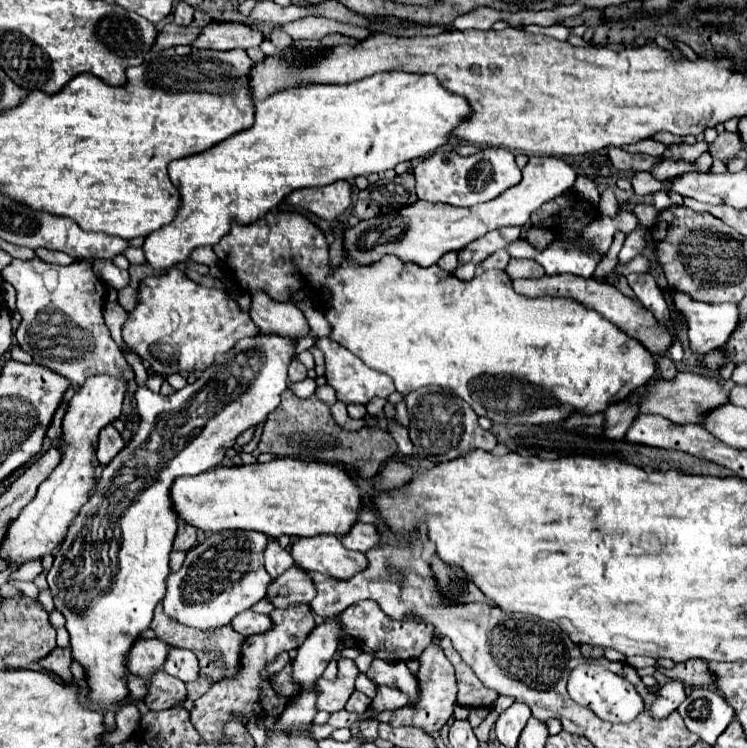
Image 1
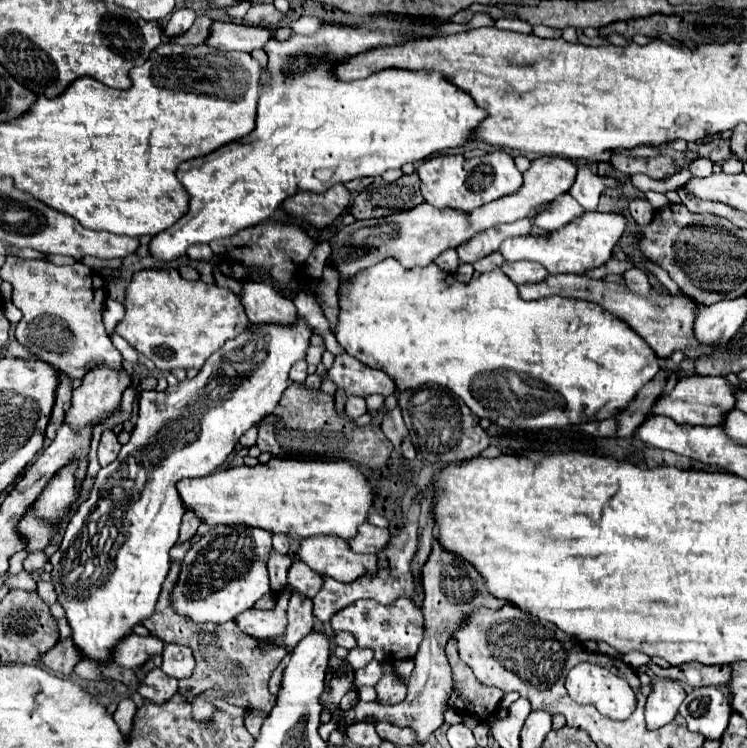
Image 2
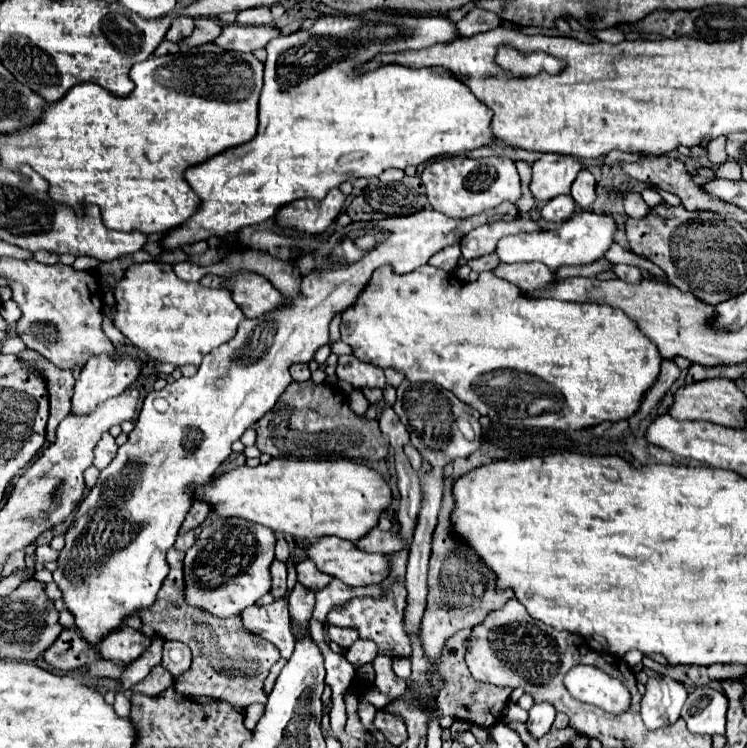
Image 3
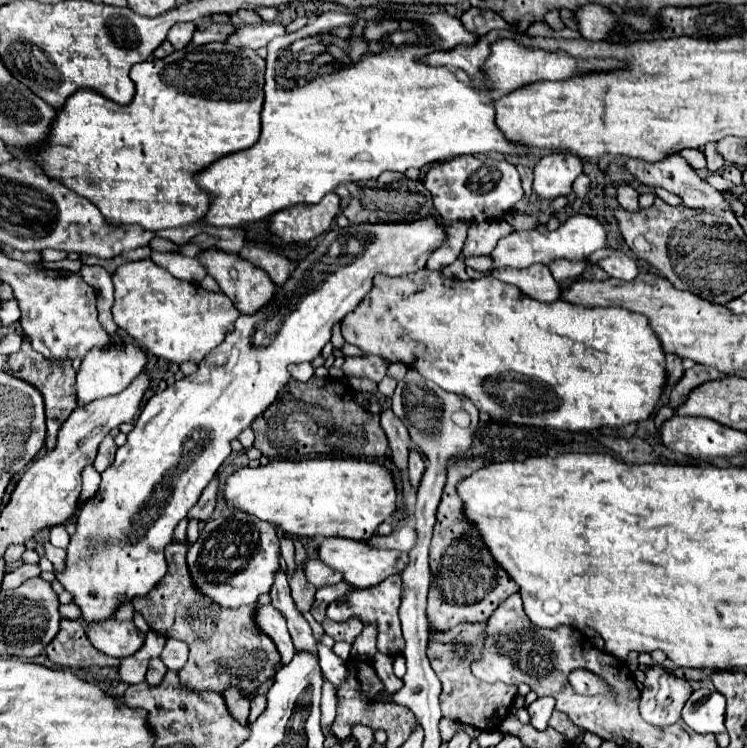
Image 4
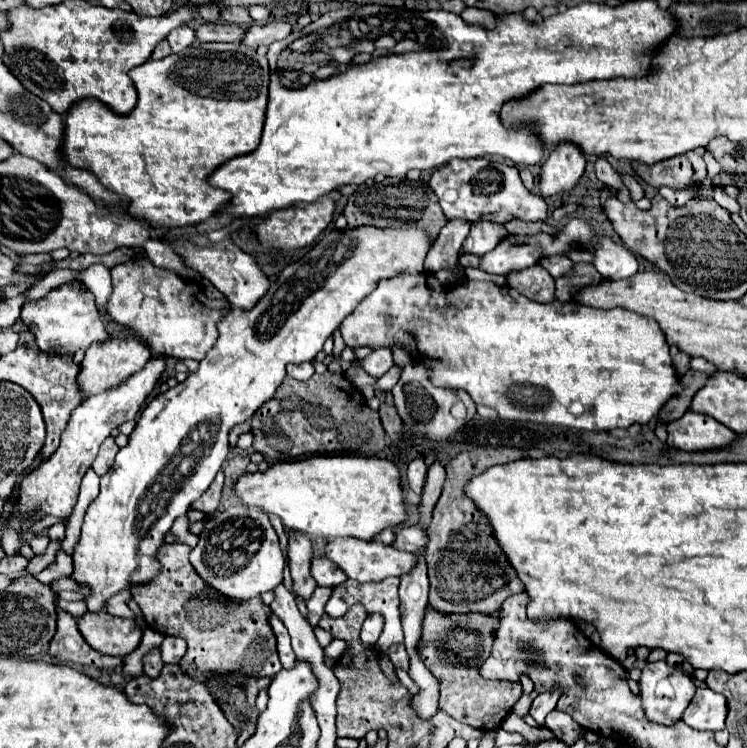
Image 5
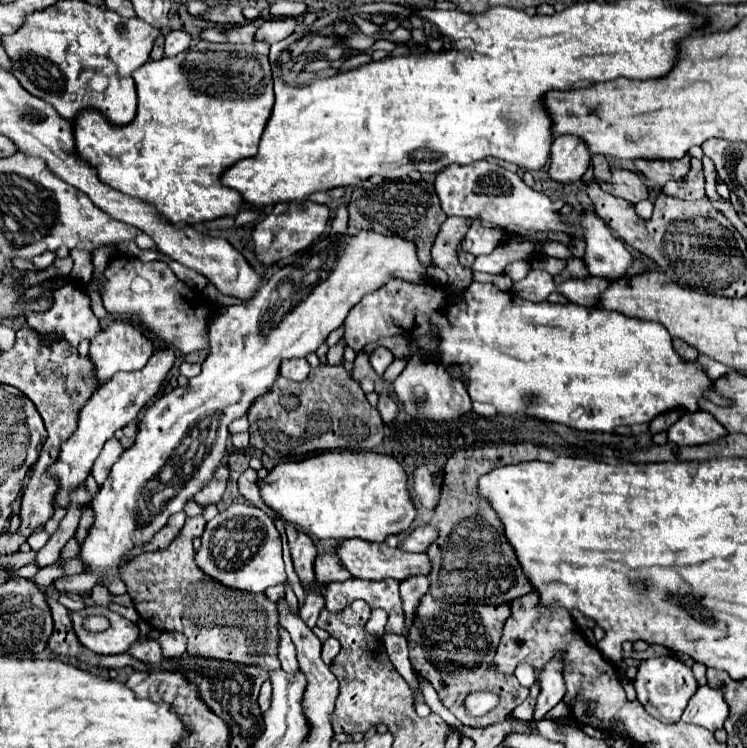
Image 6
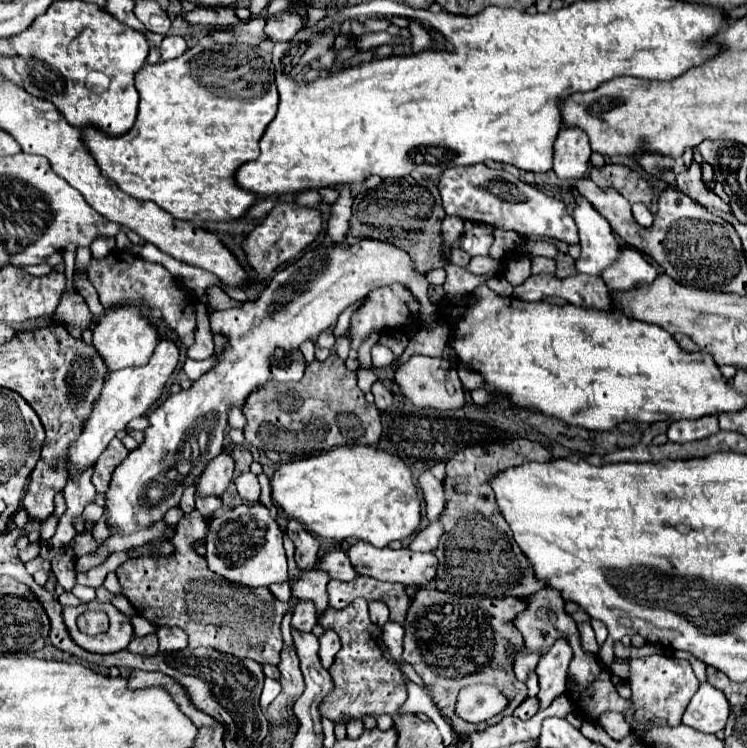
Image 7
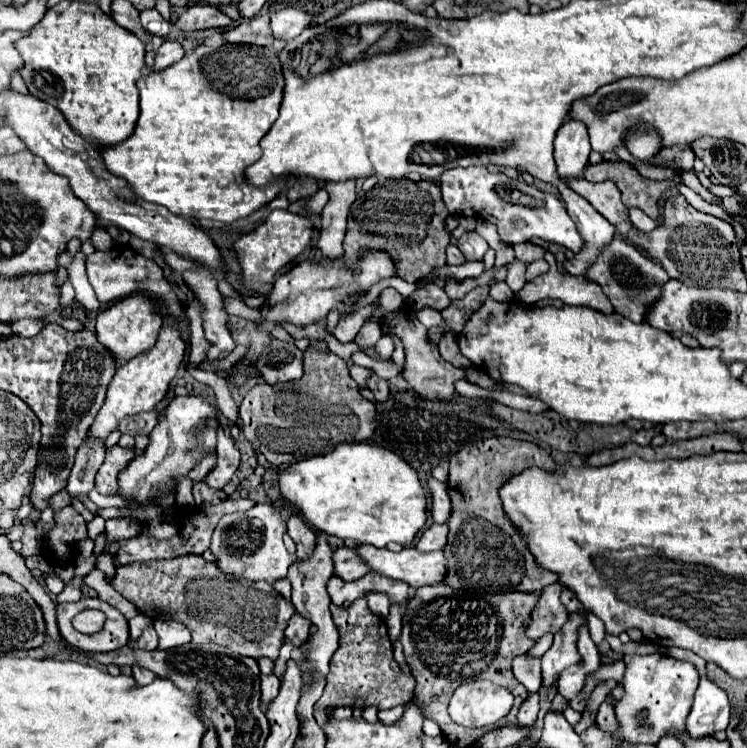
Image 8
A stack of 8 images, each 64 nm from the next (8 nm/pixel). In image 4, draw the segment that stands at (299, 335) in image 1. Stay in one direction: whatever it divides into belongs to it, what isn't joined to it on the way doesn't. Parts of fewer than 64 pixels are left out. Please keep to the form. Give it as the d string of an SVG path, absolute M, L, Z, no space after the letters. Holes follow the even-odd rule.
M212 248L202 254L200 262L208 266L208 274L216 278L216 282L220 284L220 290L236 304L236 308L242 314L256 314L260 308L264 308L264 304L268 304L274 298L276 286L272 284L268 274L264 270L248 264L246 260L240 260L236 254L228 254L224 250Z

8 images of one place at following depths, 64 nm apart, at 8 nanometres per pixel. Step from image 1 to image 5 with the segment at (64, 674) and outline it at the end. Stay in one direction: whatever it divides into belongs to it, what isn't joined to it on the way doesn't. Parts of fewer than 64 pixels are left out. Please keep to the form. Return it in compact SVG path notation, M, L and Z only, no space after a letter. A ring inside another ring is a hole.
M58 608L58 628L54 638L50 640L50 656L64 664L74 662L80 666L96 666L96 668L116 668L122 664L122 658L100 654L92 646L88 646L78 630L76 618L60 608Z

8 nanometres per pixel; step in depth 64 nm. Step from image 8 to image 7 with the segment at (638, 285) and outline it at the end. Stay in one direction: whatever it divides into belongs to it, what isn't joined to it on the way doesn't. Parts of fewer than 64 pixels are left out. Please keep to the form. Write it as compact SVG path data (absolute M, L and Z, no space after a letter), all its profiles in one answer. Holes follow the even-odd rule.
M622 248L620 260L602 274L608 290L628 290L640 282L652 282L658 270L634 248Z

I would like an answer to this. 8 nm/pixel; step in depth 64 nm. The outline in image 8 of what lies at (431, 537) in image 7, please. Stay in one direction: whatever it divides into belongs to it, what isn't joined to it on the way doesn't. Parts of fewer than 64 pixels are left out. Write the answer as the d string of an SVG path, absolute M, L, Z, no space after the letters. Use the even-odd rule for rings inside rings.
M432 524L428 530L424 530L420 540L416 542L416 550L420 550L420 552L442 550L446 536L448 536L448 526L446 524Z

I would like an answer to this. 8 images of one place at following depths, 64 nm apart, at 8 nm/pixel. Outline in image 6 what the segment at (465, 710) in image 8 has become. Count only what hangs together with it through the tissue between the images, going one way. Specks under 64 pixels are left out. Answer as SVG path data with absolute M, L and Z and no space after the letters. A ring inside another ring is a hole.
M474 692L466 698L466 710L472 716L482 716L498 704L498 696L492 692Z

